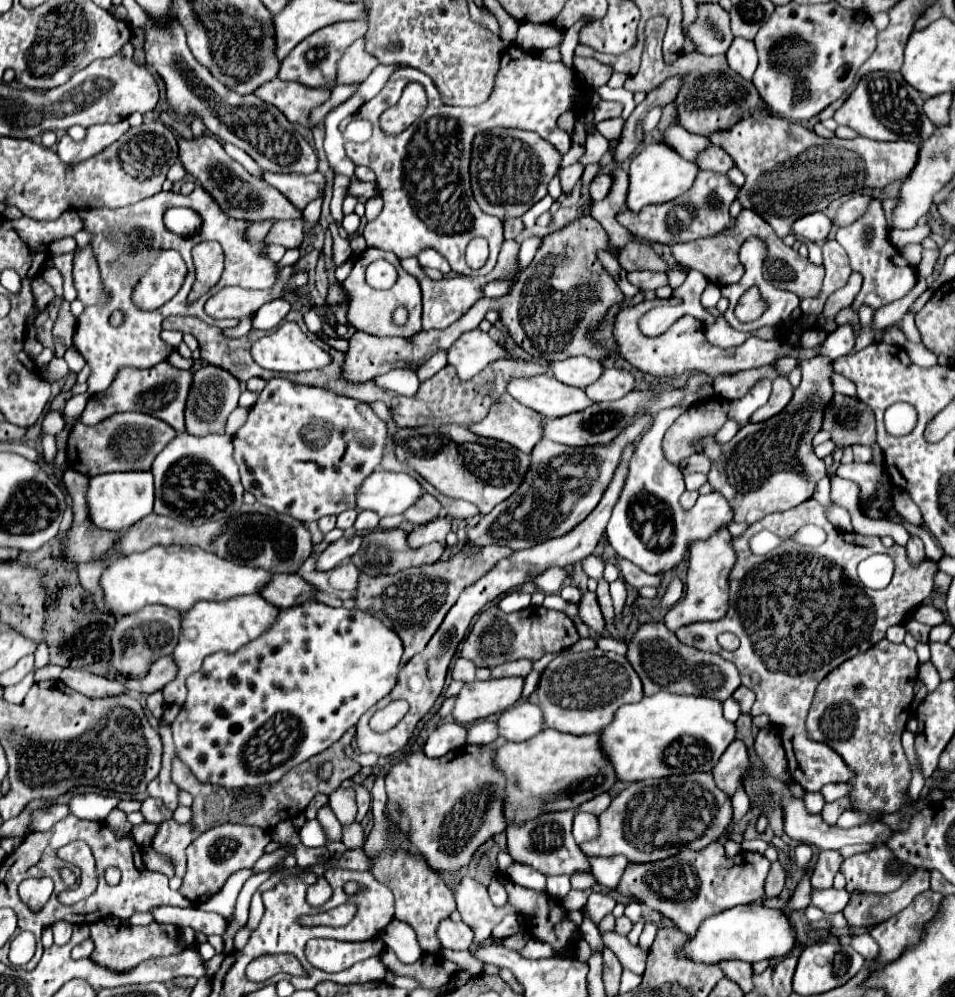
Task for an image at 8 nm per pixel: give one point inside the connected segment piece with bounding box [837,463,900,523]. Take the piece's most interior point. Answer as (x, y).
(874, 501)

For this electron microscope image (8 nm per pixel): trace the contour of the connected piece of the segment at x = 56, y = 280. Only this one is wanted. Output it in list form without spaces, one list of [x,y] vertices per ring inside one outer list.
[[[55,267],[43,271],[43,279],[53,287],[57,297],[63,297],[63,277],[61,277],[61,273]]]

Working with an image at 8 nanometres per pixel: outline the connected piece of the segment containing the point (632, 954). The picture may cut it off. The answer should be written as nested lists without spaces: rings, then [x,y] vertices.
[[[617,933],[603,935],[603,943],[615,951],[615,955],[619,957],[623,967],[631,969],[637,975],[643,975],[647,951],[643,951],[639,945],[633,945],[627,937],[621,937]]]

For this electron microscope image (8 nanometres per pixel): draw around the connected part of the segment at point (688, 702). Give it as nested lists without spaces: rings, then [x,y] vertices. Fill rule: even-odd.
[[[659,693],[659,695],[643,697],[639,703],[633,705],[621,705],[619,711],[615,711],[613,721],[599,731],[599,741],[605,757],[611,761],[617,779],[627,783],[643,781],[649,777],[711,771],[733,739],[735,739],[735,725],[723,717],[723,709],[719,701],[707,697],[695,697],[695,695],[675,695],[675,693]]]

